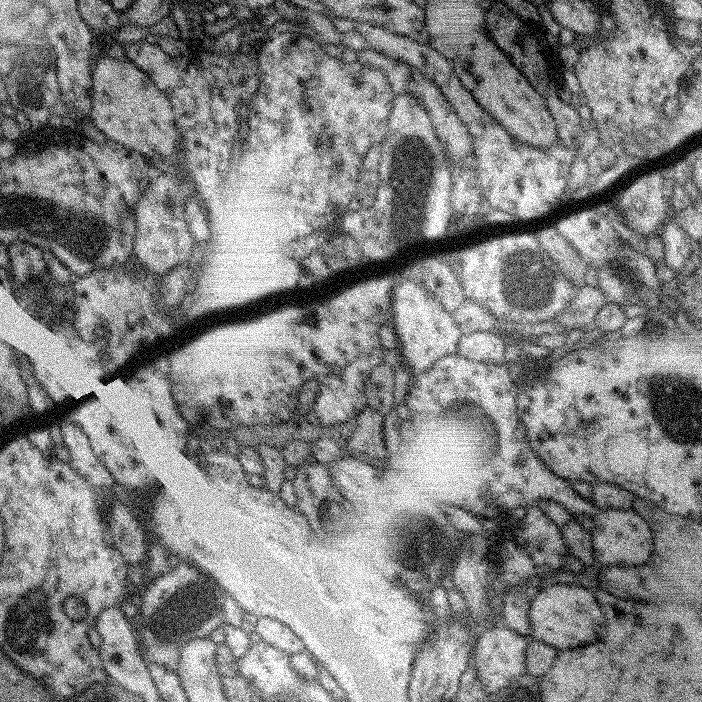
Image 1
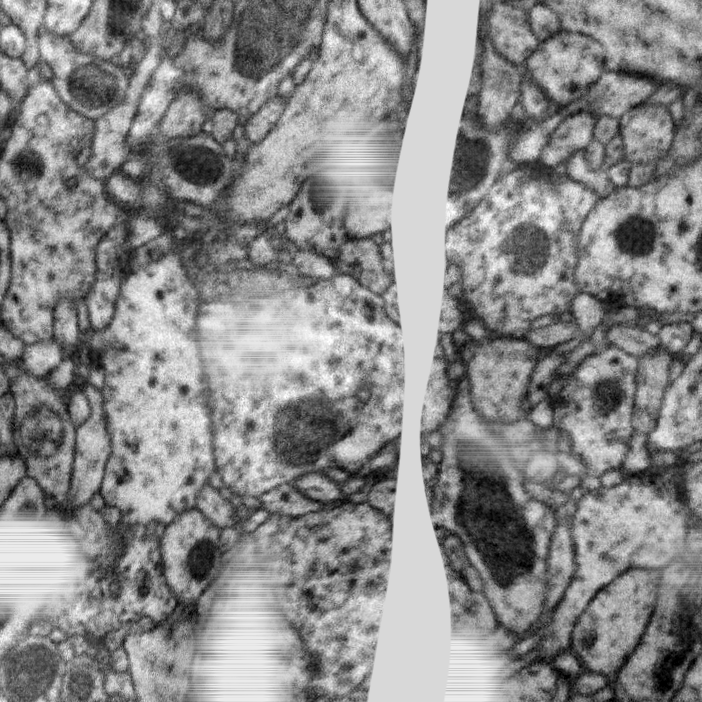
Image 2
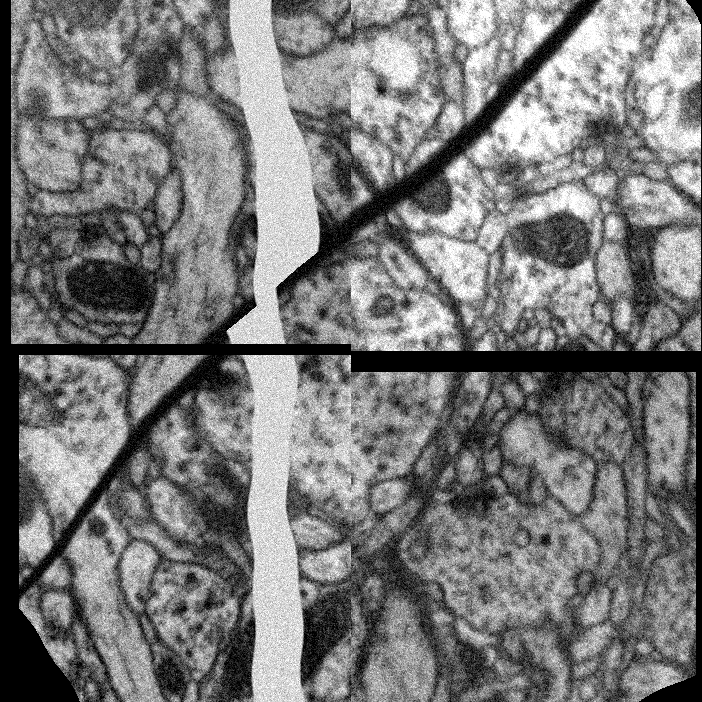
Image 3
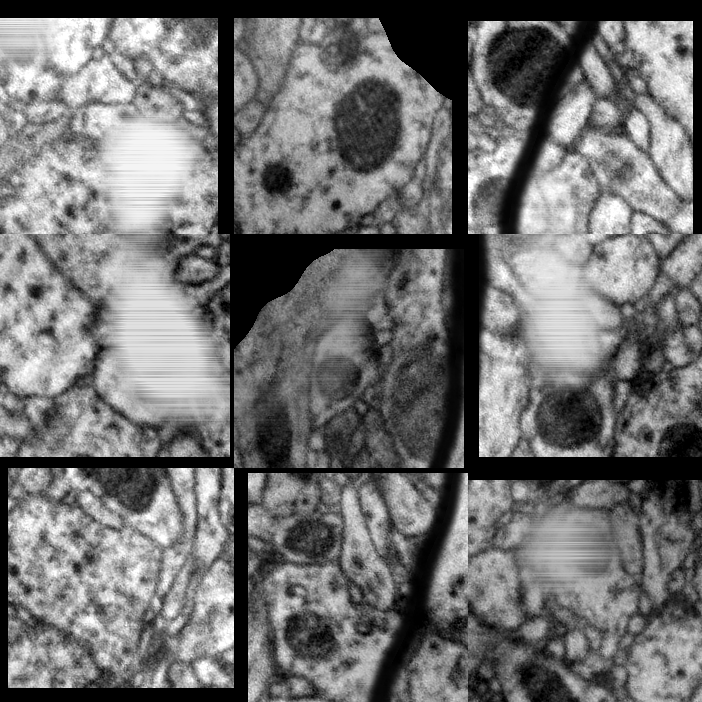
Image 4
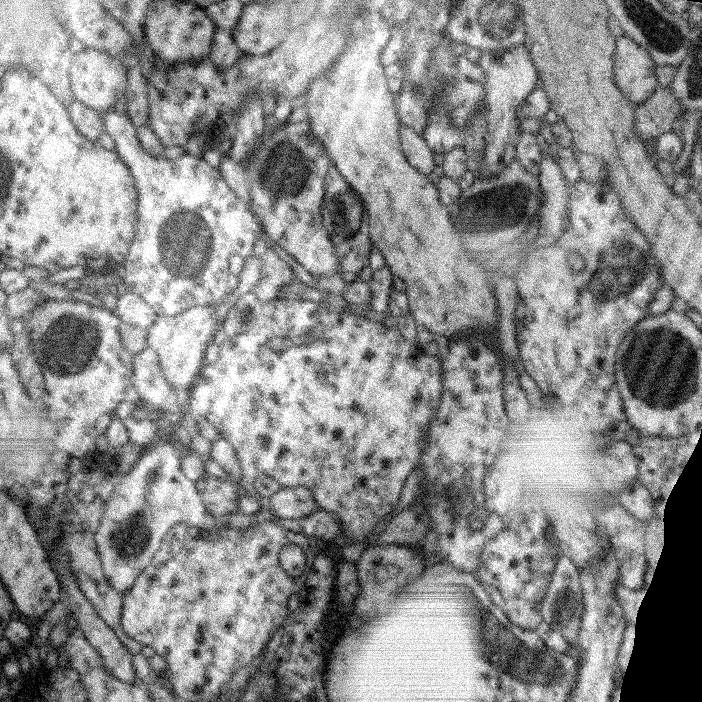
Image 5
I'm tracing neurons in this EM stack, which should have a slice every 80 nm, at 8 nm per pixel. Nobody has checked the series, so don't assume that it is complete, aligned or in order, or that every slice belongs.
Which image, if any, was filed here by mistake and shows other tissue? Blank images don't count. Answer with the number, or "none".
none

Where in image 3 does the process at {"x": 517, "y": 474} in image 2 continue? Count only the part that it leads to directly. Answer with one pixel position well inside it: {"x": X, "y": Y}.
{"x": 569, "y": 475}

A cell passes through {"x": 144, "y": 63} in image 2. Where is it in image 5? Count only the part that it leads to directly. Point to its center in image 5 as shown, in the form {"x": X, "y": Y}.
{"x": 551, "y": 212}

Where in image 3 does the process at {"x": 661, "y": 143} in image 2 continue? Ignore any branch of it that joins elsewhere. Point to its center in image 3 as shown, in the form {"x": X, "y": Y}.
{"x": 472, "y": 17}

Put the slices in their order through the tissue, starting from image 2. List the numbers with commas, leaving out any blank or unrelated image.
2, 4, 1, 5, 3

